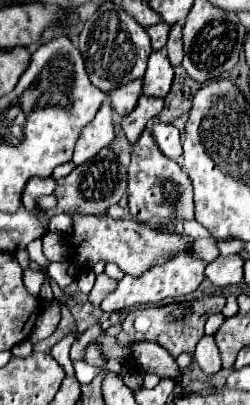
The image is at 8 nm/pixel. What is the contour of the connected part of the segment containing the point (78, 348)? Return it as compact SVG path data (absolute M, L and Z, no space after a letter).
M213 295L213 297L205 297L205 299L197 299L197 301L185 301L185 303L175 303L175 305L165 305L165 307L147 307L147 309L131 309L125 317L125 321L121 323L121 331L117 335L109 335L107 331L101 331L99 325L93 325L87 329L87 333L77 335L75 343L71 347L71 361L83 361L85 357L85 349L89 343L97 343L101 349L101 355L107 359L127 359L129 363L133 363L131 353L129 353L129 345L135 341L155 341L161 347L165 347L169 351L171 357L179 357L181 353L193 353L195 345L199 343L199 339L205 335L203 333L203 325L207 321L207 317L211 313L219 313L225 305L225 297L221 295Z

